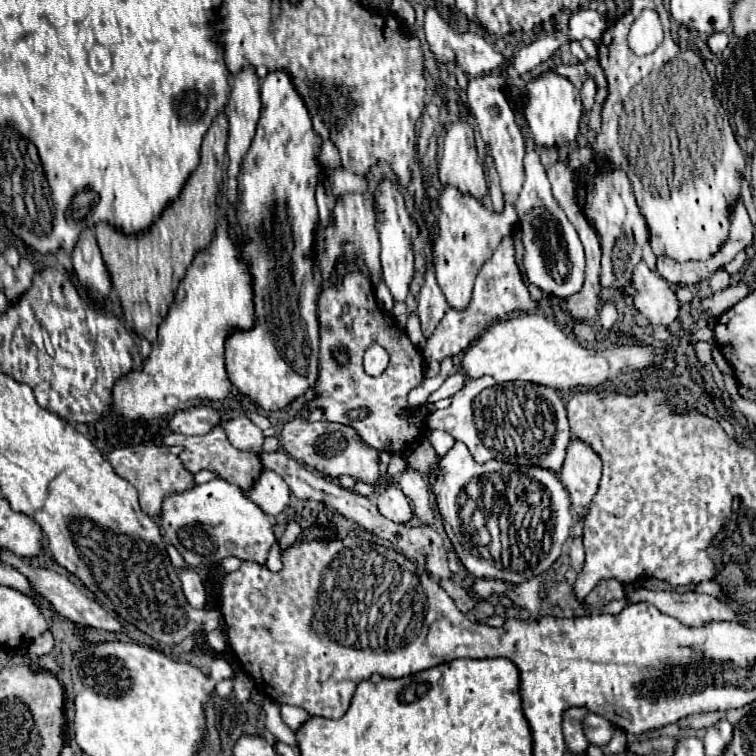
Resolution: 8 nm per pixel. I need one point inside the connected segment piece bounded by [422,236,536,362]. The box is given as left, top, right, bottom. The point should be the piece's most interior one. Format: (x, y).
(499, 291)

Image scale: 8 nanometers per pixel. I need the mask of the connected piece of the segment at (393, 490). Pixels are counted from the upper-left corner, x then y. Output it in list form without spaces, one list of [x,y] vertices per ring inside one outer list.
[[[388,486],[378,494],[378,510],[382,516],[386,516],[392,522],[406,524],[412,518],[412,508],[408,498],[398,486]]]

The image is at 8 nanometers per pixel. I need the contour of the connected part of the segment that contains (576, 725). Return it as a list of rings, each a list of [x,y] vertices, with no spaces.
[[[568,708],[564,714],[564,742],[572,752],[582,754],[588,748],[588,740],[582,732],[582,718],[586,716],[586,708]]]

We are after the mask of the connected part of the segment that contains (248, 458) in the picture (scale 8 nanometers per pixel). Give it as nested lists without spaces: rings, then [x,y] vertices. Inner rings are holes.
[[[216,424],[208,434],[202,434],[202,436],[184,436],[184,434],[172,432],[172,434],[162,438],[162,444],[164,446],[182,446],[184,448],[178,458],[182,460],[182,464],[184,464],[184,468],[188,472],[196,474],[200,470],[210,470],[216,476],[220,476],[220,478],[224,478],[224,480],[228,480],[232,484],[238,484],[244,490],[248,490],[256,482],[256,478],[260,478],[260,474],[264,470],[264,466],[260,462],[260,454],[250,452],[250,450],[234,448],[228,442],[228,438],[224,434],[224,428],[220,424]]]

